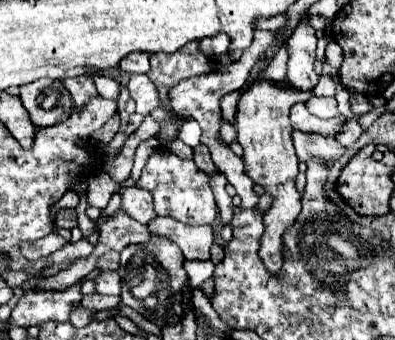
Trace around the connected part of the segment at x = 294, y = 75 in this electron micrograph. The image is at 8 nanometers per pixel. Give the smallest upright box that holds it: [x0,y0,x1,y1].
[287,16,319,92]

